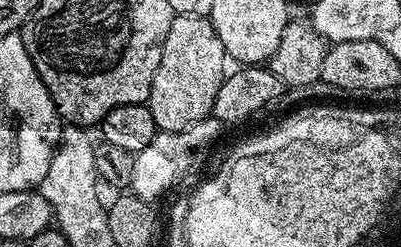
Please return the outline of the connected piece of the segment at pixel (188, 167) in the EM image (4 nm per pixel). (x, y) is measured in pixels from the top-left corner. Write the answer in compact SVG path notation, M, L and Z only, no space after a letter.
M210 116L179 132L158 131L147 147L134 155L135 167L130 191L147 203L156 203L155 200L165 192L202 168L209 156L209 144L224 130L224 123Z

